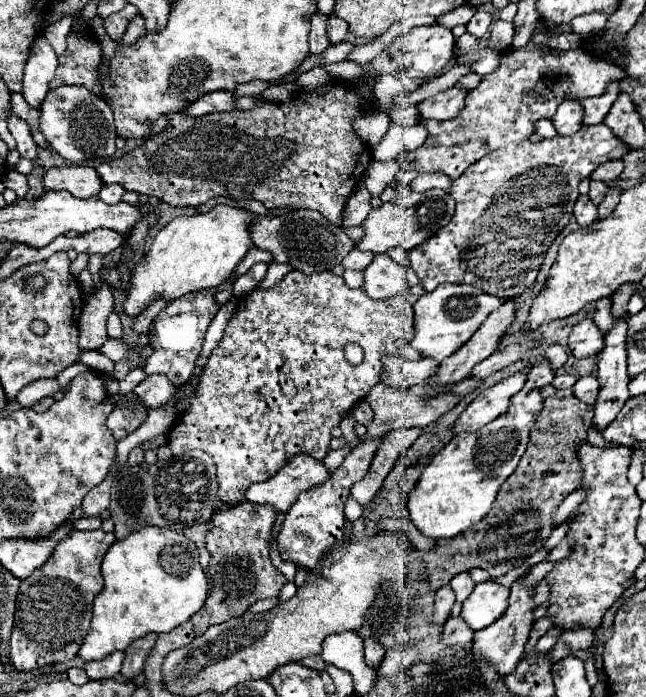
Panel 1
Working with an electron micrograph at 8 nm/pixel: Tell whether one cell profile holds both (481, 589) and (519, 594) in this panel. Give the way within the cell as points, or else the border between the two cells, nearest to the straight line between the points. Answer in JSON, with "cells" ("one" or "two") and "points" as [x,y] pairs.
{"cells":"two","points":[[475,631],[490,627],[490,624],[493,624],[502,616],[507,608],[510,589]]}

